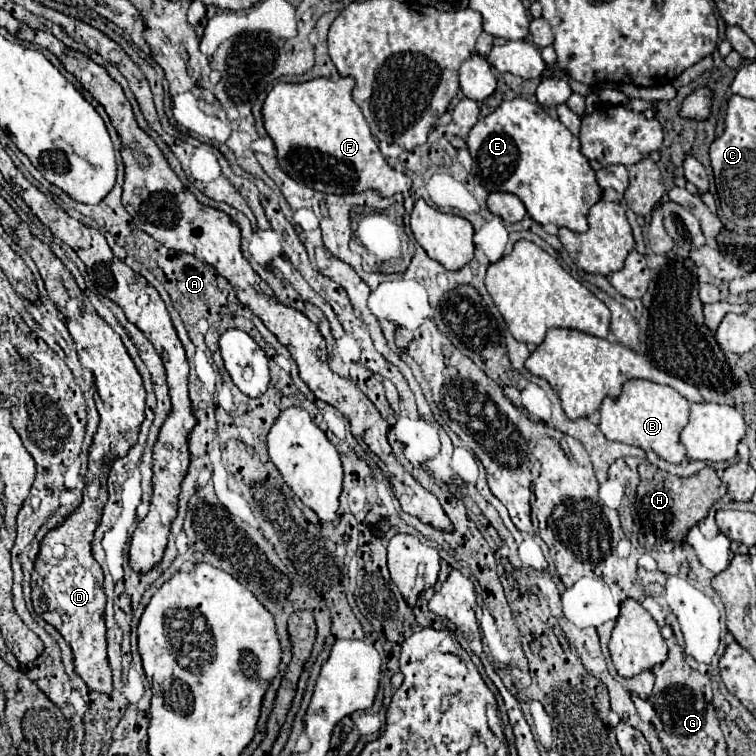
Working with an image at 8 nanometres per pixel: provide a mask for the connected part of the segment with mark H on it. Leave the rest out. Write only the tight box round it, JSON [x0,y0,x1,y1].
[636,462,726,542]

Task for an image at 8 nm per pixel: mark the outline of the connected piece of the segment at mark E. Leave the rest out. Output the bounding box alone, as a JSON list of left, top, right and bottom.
[466,96,602,232]

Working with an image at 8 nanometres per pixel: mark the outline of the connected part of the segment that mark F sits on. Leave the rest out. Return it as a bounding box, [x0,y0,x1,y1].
[262,78,412,198]

